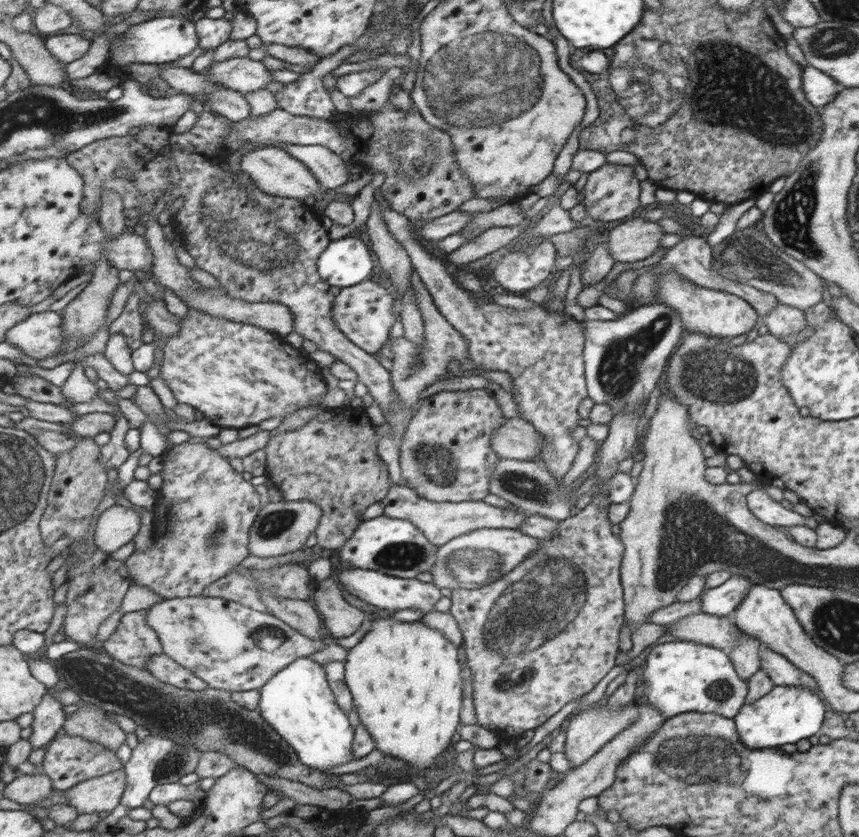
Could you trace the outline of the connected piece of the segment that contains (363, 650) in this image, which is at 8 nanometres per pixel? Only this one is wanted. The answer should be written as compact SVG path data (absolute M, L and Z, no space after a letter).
M377 618L371 622L371 628L361 636L361 639L355 646L349 649L346 664L346 683L351 689L354 696L354 709L359 717L359 722L365 731L376 742L375 749L380 750L384 755L396 758L406 762L411 768L430 769L429 764L433 764L437 760L437 756L449 746L451 738L455 736L455 728L457 728L457 714L459 714L459 706L461 706L461 677L459 676L459 664L457 664L457 654L455 654L455 646L445 636L439 634L437 630L431 630L430 627L423 626L419 622L397 622L393 618Z

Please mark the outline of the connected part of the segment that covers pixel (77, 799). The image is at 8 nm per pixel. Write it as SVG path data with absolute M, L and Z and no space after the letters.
M124 769L117 772L111 772L103 776L92 778L78 785L72 786L69 790L63 791L64 796L68 798L70 806L78 811L78 814L95 814L96 812L111 812L115 806L122 802L122 795L127 786L127 777Z

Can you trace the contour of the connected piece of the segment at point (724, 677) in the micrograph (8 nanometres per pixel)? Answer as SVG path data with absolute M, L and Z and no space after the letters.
M671 641L655 646L643 667L644 698L666 720L683 713L715 713L734 719L747 704L749 683L735 671L724 650L689 641Z

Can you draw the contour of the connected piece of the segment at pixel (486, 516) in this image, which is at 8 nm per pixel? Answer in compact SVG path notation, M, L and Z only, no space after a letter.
M390 484L389 492L382 498L380 503L383 505L381 515L387 518L403 519L414 523L416 527L426 538L436 547L445 544L452 538L467 534L473 530L483 528L490 529L517 529L523 521L526 520L527 514L517 513L513 510L502 509L491 506L482 500L461 501L461 502L431 502L416 491L405 485Z

